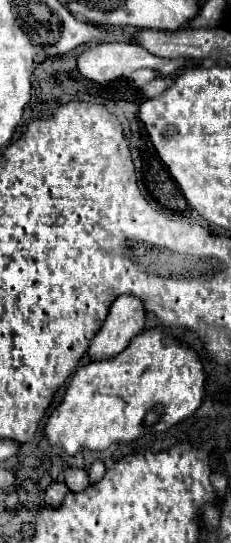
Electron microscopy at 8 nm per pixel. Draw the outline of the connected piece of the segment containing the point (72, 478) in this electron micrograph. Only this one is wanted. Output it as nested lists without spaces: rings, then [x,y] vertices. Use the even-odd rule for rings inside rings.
[[[75,466],[68,467],[64,472],[64,481],[70,491],[81,492],[89,486],[87,472]]]

